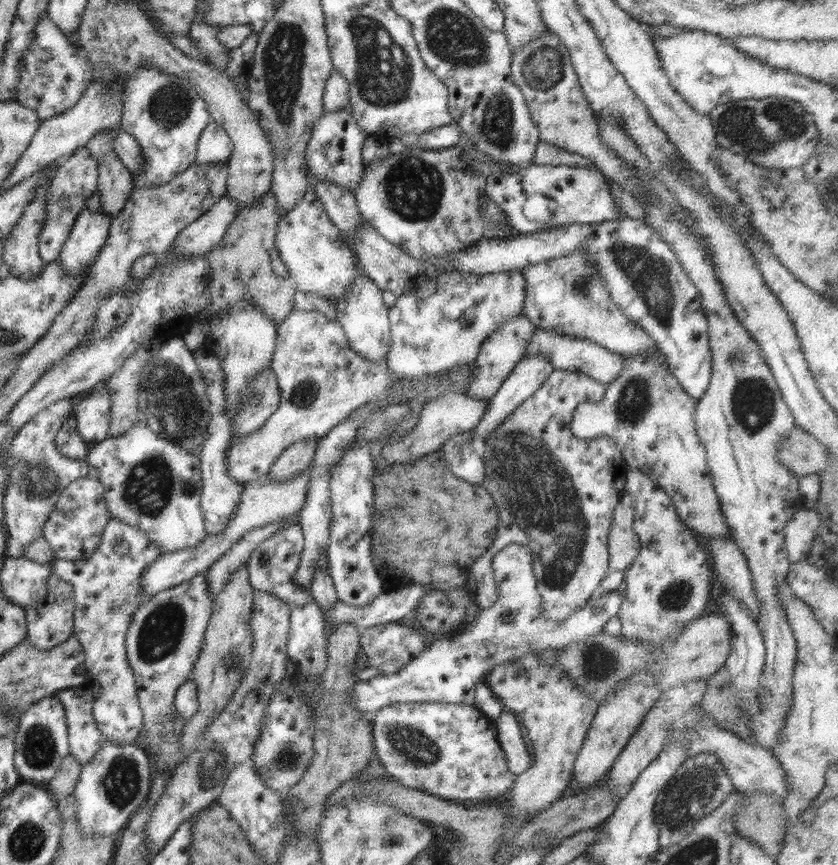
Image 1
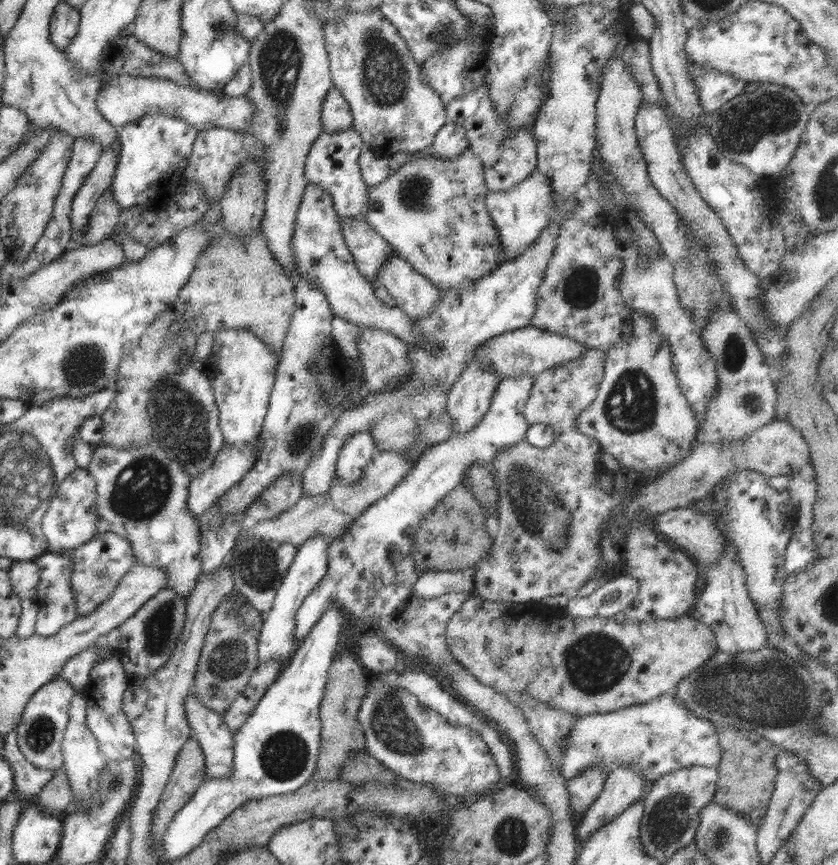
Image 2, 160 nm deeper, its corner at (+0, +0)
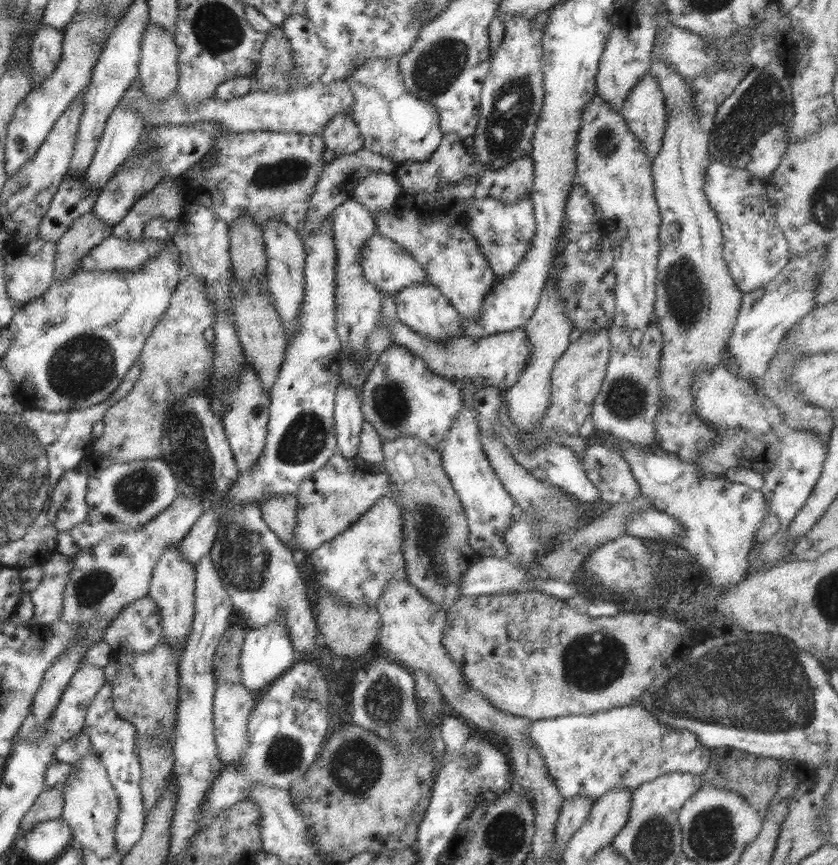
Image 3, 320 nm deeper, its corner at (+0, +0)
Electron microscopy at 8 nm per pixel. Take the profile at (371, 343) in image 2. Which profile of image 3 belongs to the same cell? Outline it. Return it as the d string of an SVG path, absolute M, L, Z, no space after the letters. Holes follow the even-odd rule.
M391 342L391 345L378 357L378 362L373 366L364 382L360 399L363 417L374 426L381 441L410 436L422 440L424 445L428 445L432 449L436 449L440 442L444 441L444 435L452 428L463 407L461 390L454 381L431 372L431 369L420 357L395 342Z

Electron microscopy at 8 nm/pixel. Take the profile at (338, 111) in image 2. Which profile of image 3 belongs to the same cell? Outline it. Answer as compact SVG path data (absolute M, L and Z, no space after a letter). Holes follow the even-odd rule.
M336 115L328 121L320 136L329 152L335 156L352 154L363 147L363 138L354 119L349 115Z

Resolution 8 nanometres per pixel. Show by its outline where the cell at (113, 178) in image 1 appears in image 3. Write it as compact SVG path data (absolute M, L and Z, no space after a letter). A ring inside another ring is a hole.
M93 211L79 216L56 246L53 280L65 280L76 273L81 260L112 234L113 225L100 220Z

